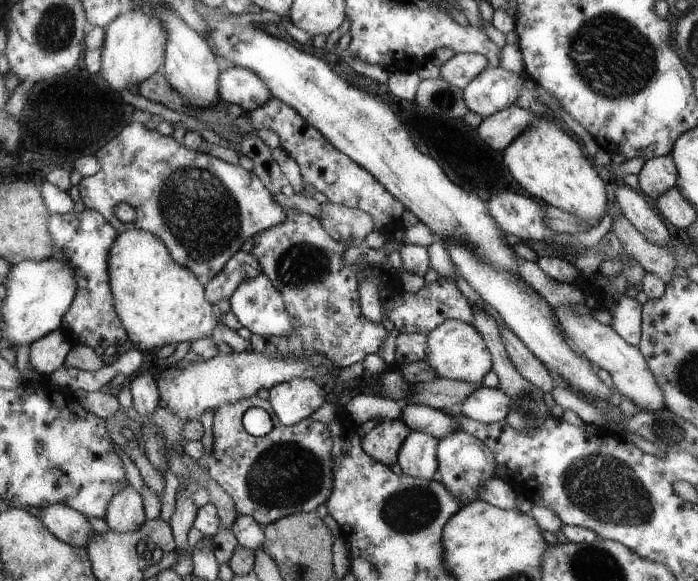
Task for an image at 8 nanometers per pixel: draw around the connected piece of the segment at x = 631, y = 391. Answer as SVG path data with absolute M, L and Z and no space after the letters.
M556 308L555 316L559 318L563 329L572 346L583 353L594 366L608 370L616 390L628 396L640 410L648 412L662 411L665 408L666 397L659 387L654 373L647 365L646 358L635 345L628 344L610 325L603 325L591 314L580 316L580 313L568 312L565 308Z

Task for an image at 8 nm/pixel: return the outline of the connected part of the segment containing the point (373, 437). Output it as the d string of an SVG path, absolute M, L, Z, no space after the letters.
M383 418L377 426L366 433L363 447L377 461L390 465L396 462L400 447L406 442L411 431L400 419Z

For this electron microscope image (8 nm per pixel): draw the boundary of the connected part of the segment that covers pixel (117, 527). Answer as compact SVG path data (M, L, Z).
M130 484L120 489L107 508L105 521L115 533L131 533L146 520L143 498Z

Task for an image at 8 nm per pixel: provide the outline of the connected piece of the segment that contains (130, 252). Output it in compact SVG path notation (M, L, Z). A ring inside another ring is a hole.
M132 229L119 233L109 252L109 283L113 294L114 310L123 321L127 335L140 350L151 350L161 354L168 346L180 342L194 342L214 334L218 324L214 306L207 299L206 288L198 282L195 273L179 265L167 245L155 234L144 229Z

